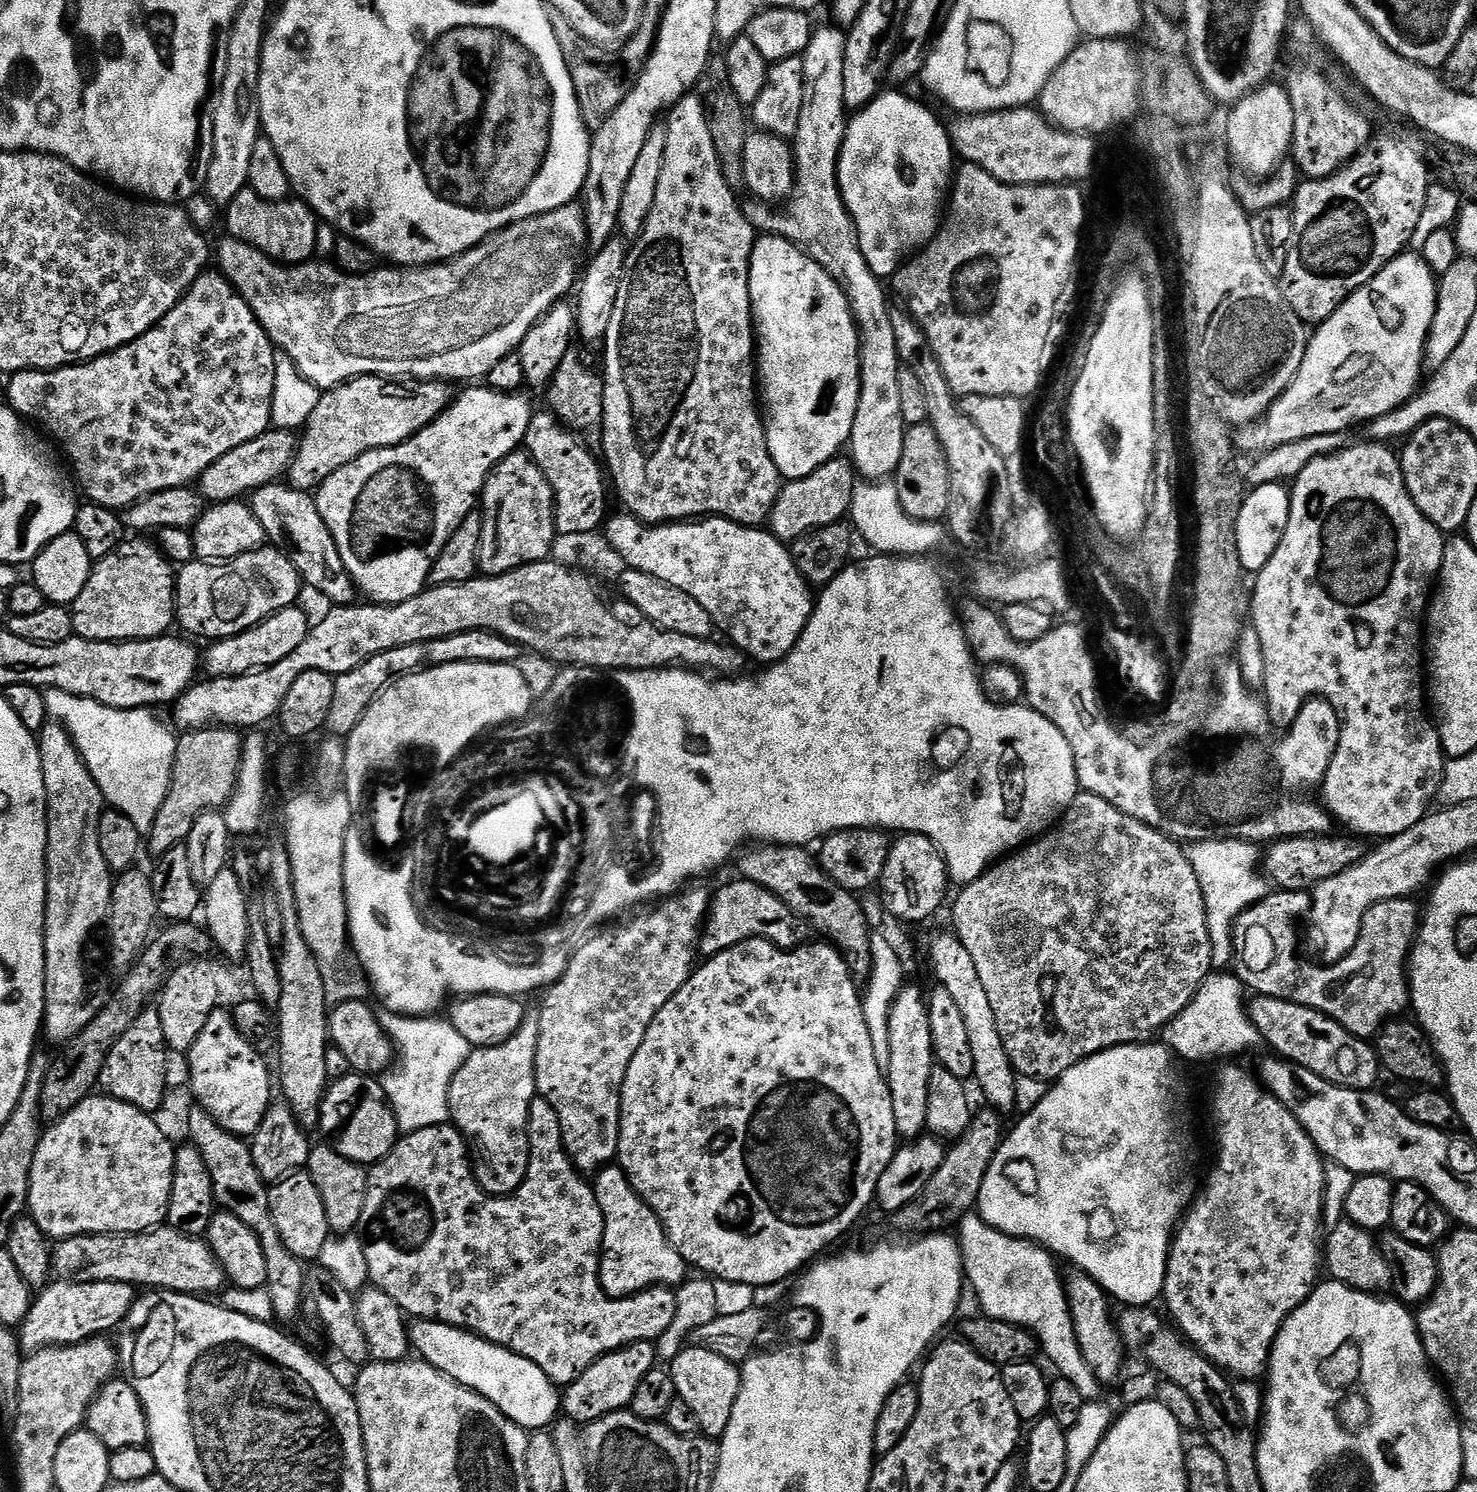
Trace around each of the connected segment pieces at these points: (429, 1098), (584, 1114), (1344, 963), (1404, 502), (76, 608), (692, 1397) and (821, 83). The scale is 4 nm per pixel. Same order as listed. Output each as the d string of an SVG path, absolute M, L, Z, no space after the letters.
M399 1014L379 1017L380 1025L392 1039L395 1052L394 1063L383 1073L382 1083L388 1104L396 1113L396 1127L404 1134L449 1123L450 1082L474 1050L447 1019L436 1019L440 1018L413 1018Z
M692 882L679 889L675 894L621 919L615 926L601 927L599 931L592 934L597 934L597 936L589 935L573 951L564 973L543 993L543 996L545 995L544 1005L540 1008L540 1016L538 1015L540 1033L538 1034L538 1050L536 1051L536 1090L539 1099L550 1102L550 1106L554 1106L554 1111L558 1114L558 1122L562 1122L564 1152L571 1158L572 1165L576 1167L577 1172L581 1174L595 1174L617 1159L618 1138L620 1137L620 1088L624 1084L626 1070L630 1066L630 1058L634 1058L638 1046L642 1046L642 1038L646 1038L646 1030L654 1022L658 1010L662 1010L662 1006L667 1000L674 998L674 994L693 974L694 965L698 960L700 929L704 926L704 915L708 913L709 899L710 888L707 888L704 882Z
M1269 891L1254 906L1250 906L1236 920L1232 929L1232 954L1234 957L1234 973L1245 989L1261 996L1278 998L1291 1004L1301 1004L1313 1008L1323 1016L1336 1020L1350 1034L1361 1038L1372 1038L1380 1032L1389 1021L1403 1017L1410 1008L1408 990L1408 957L1416 934L1420 931L1422 919L1421 909L1416 908L1417 901L1412 898L1403 900L1387 900L1378 902L1362 922L1362 930L1354 942L1354 950L1346 954L1336 964L1325 966L1323 963L1307 964L1296 957L1296 919L1307 917L1312 910L1312 898L1308 892Z
M1352 442L1348 447L1332 452L1329 456L1314 458L1314 462L1306 466L1306 470L1296 475L1290 488L1290 518L1284 537L1278 550L1274 550L1270 562L1266 562L1266 566L1255 577L1256 589L1253 587L1250 592L1250 624L1258 630L1258 638L1262 638L1262 655L1266 658L1262 699L1268 705L1272 723L1280 730L1291 728L1302 706L1313 698L1329 700L1336 707L1336 713L1340 716L1340 741L1322 785L1322 803L1333 821L1340 823L1341 820L1348 827L1345 829L1364 838L1397 836L1410 830L1410 826L1427 816L1430 811L1428 803L1435 801L1440 791L1446 763L1437 725L1430 719L1430 712L1426 707L1426 668L1422 663L1422 629L1426 624L1426 609L1430 603L1434 581L1441 575L1444 567L1446 536L1438 530L1438 526L1434 526L1434 522L1430 522L1430 518L1426 518L1426 514L1418 510L1418 506L1414 506L1414 498L1410 498L1406 490L1399 455L1395 451L1392 453L1390 449L1388 444Z
M128 538L106 558L95 561L82 594L70 611L74 633L83 640L153 640L173 627L176 615L176 572L155 543Z
M685 1347L685 1352L680 1352L670 1363L672 1381L676 1387L678 1399L690 1406L694 1418L698 1418L700 1432L708 1438L723 1437L726 1426L730 1426L730 1414L734 1412L734 1402L740 1393L740 1368L735 1363L705 1348Z
M817 27L810 38L810 46L804 51L804 101L802 102L802 118L798 122L798 130L794 137L794 155L796 158L796 185L792 187L792 195L783 206L773 206L763 202L751 202L743 205L744 217L748 219L757 233L769 236L781 236L783 240L796 244L807 254L830 278L839 282L844 289L848 305L852 308L852 316L856 319L856 327L860 330L860 397L858 410L854 414L852 439L850 441L850 459L852 467L865 481L884 482L895 477L898 461L902 458L902 442L906 425L902 418L902 405L898 391L898 374L901 370L890 303L884 297L881 277L874 275L866 258L862 254L862 246L858 242L856 227L844 199L840 193L838 182L838 162L840 147L844 141L846 127L846 109L842 98L842 66L844 65L845 33L839 27Z

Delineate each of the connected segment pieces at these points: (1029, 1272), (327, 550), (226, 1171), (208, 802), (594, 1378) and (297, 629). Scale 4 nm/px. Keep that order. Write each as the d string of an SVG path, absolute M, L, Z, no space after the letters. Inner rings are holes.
M996 1232L994 1238L996 1244L960 1244L964 1274L984 1307L981 1308L983 1315L1027 1328L1035 1336L1039 1351L1048 1355L1049 1362L1057 1368L1055 1371L1077 1388L1085 1402L1100 1400L1102 1381L1086 1366L1086 1358L1082 1358L1064 1293L1062 1272L1060 1276L1053 1253L1031 1240L1020 1240L1004 1232Z
M284 482L267 484L251 493L250 507L254 518L262 522L265 537L275 547L288 553L290 562L294 562L301 581L307 587L309 584L318 595L325 596L332 606L352 606L357 603L357 586L338 554L338 546L326 522L322 522L322 514L318 514L312 492L300 492Z
M192 1106L188 1112L187 1139L202 1154L202 1162L206 1162L206 1170L210 1170L210 1178L214 1182L214 1194L217 1205L223 1211L232 1212L254 1234L258 1234L258 1243L262 1245L262 1254L266 1257L266 1287L270 1294L270 1302L274 1306L274 1317L279 1320L292 1320L300 1312L300 1296L305 1295L305 1265L297 1256L286 1250L282 1238L278 1238L278 1226L274 1226L274 1218L270 1214L268 1201L269 1185L258 1174L258 1166L254 1166L252 1150L247 1139L236 1136L230 1130L218 1126L214 1118L204 1108Z
M209 726L207 728L193 728L185 731L176 741L176 753L172 763L172 781L168 787L166 798L154 818L154 826L146 833L146 848L153 852L153 857L159 858L166 854L175 844L184 844L188 839L194 822L203 812L209 811L216 800L216 795L221 796L221 801L227 802L236 790L236 779L240 769L240 754L244 749L241 733L234 728L223 726Z
M636 1340L616 1352L607 1352L606 1355L599 1356L574 1383L563 1389L563 1415L578 1425L587 1426L612 1412L627 1409L632 1403L638 1382L646 1378L651 1368L657 1367L656 1347L653 1341Z
M300 606L283 608L274 615L267 616L260 624L255 624L253 628L247 628L245 632L239 632L236 636L228 636L225 640L217 640L209 643L208 653L203 653L202 668L209 677L214 676L241 676L247 672L255 672L261 668L269 668L286 654L294 654L298 646L306 638L310 627L310 619Z

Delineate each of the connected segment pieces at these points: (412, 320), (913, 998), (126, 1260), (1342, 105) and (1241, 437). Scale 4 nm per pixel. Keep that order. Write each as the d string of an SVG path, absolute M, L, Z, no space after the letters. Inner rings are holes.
M573 202L562 206L553 212L547 212L541 216L532 216L529 220L520 220L503 228L501 232L495 232L487 240L483 240L478 246L474 246L461 256L452 260L445 260L443 264L426 264L414 268L403 266L384 266L368 276L349 276L347 272L341 272L332 262L305 262L302 264L281 264L278 260L271 260L266 254L262 254L254 246L250 246L241 240L224 238L220 245L215 245L214 260L218 263L219 271L223 272L231 284L236 287L242 299L254 310L258 322L266 330L266 334L272 339L273 345L279 351L286 353L294 362L294 366L307 380L314 382L314 386L321 390L335 388L354 376L387 376L389 378L411 378L414 380L464 380L474 382L474 372L481 377L487 377L488 371L502 358L513 355L519 349L520 344L528 331L552 308L553 304L563 301L568 291L573 291L578 280L578 268L576 272L576 259L580 251L585 251L588 242L588 227L584 221L584 210L579 203Z
M905 983L890 1006L889 1042L890 1060L886 1079L890 1102L894 1106L896 1135L911 1142L925 1135L928 1126L926 1105L930 1102L930 1074L938 1064L926 994L916 984Z
M167 1226L146 1232L71 1236L53 1247L52 1266L60 1278L78 1278L79 1282L122 1282L140 1290L212 1294L208 1292L219 1293L226 1284L222 1262L214 1250L210 1250L207 1239L187 1236Z
M1296 68L1286 79L1288 97L1294 106L1294 134L1292 135L1291 157L1301 177L1309 180L1321 180L1333 176L1335 172L1348 164L1359 152L1364 151L1368 141L1374 135L1370 121L1364 117L1360 108L1348 101L1348 96L1320 68Z
M1401 254L1358 291L1349 292L1342 306L1338 306L1338 310L1334 310L1334 314L1311 333L1308 349L1302 358L1302 370L1298 370L1294 382L1290 382L1288 389L1272 403L1263 418L1243 425L1235 433L1235 447L1241 453L1269 452L1286 442L1298 442L1298 438L1348 432L1367 420L1401 408L1416 395L1422 384L1420 371L1426 368L1424 348L1428 345L1430 326L1436 313L1437 287L1438 276L1420 254Z

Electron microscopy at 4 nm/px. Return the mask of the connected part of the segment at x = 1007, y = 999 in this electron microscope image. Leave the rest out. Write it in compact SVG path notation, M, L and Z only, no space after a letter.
M1081 791L1077 795L1076 801L1068 807L1059 820L1055 821L1051 831L1025 844L1023 848L1003 857L999 863L989 867L988 871L982 873L974 882L963 885L959 892L960 897L957 898L956 905L952 908L953 926L951 925L951 927L954 929L954 935L962 942L962 946L966 946L966 950L970 950L970 958L974 958L974 966L978 970L978 978L982 978L982 986L986 986L986 994L989 995L990 1006L994 1006L994 1022L998 1022L998 1032L1002 1036L1002 1044L1006 1047L1007 1056L1010 1058L1013 1068L1022 1076L1034 1077L1045 1082L1055 1082L1062 1073L1070 1070L1079 1060L1084 1060L1088 1056L1105 1052L1107 1048L1117 1048L1123 1044L1143 1044L1159 1037L1163 1028L1176 1015L1182 1014L1182 1010L1186 1010L1186 1006L1198 994L1203 980L1213 971L1210 930L1206 922L1206 902L1202 898L1202 886L1198 886L1198 874L1194 874L1194 866L1190 866L1188 861L1187 851L1172 837L1164 836L1158 829L1151 828L1149 824L1143 824L1126 814L1122 814L1122 810L1110 806L1110 802L1106 802L1106 798L1098 798L1086 791Z

